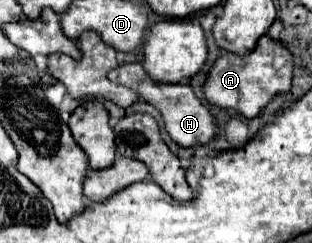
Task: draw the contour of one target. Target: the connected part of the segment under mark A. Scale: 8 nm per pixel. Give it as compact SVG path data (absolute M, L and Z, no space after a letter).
M263 35L255 49L239 57L235 53L221 55L213 67L207 73L207 79L203 83L203 95L205 99L221 109L235 109L239 115L251 119L257 117L259 111L277 95L291 89L291 73L293 69L293 57L291 53L275 39Z

